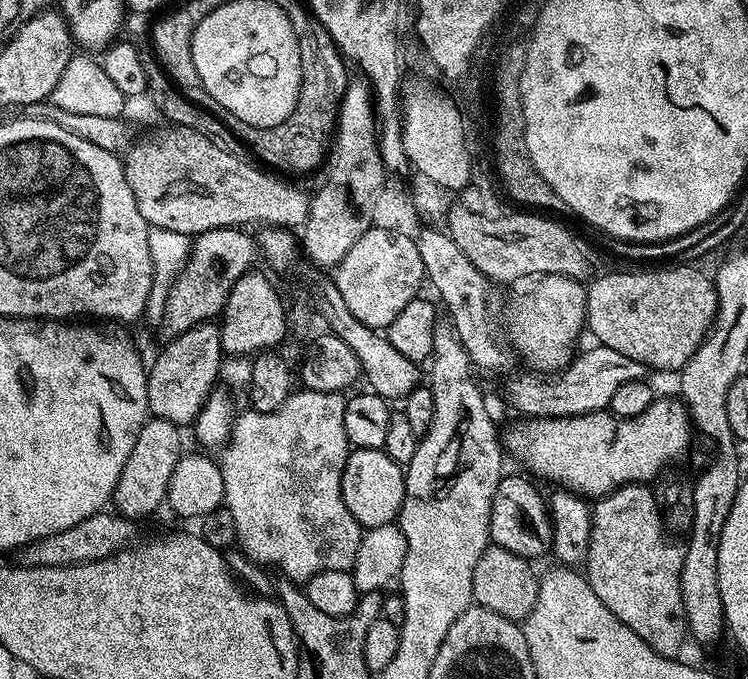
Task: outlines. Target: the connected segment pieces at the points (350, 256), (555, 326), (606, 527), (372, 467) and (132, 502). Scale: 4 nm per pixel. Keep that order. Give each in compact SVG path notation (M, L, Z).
M379 226L369 228L362 234L362 238L358 238L358 242L354 242L354 246L350 246L346 258L342 258L342 262L334 269L334 283L338 294L342 294L342 302L350 306L350 314L354 314L354 318L358 318L358 322L362 322L367 328L386 330L390 322L394 322L394 318L402 314L404 307L411 300L417 299L419 292L416 291L419 290L420 283L425 283L422 254L418 254L415 239L411 235L403 236L402 233L400 230Z
M547 274L539 281L532 301L512 320L511 347L536 374L555 374L573 359L577 340L586 324L588 297L579 279Z
M624 484L609 496L599 497L591 510L588 585L598 594L602 606L630 626L646 646L663 656L679 657L686 641L680 589L684 544L671 540L676 538L664 527L655 491L643 484Z
M357 448L349 451L348 461L342 470L342 498L346 502L346 510L354 514L361 529L367 530L374 526L391 524L399 517L400 507L404 501L405 469L391 460L383 450L378 448Z
M152 416L145 420L138 434L138 442L134 442L134 450L130 458L126 458L126 466L122 466L120 481L111 498L119 515L141 518L140 516L152 516L160 507L165 507L170 478L174 478L174 468L178 466L182 455L180 432L177 424L166 422L166 418Z

